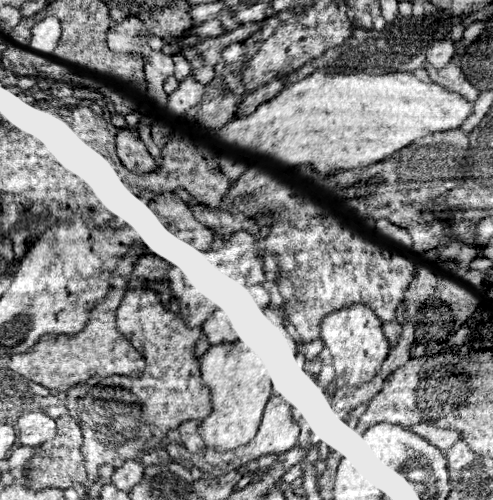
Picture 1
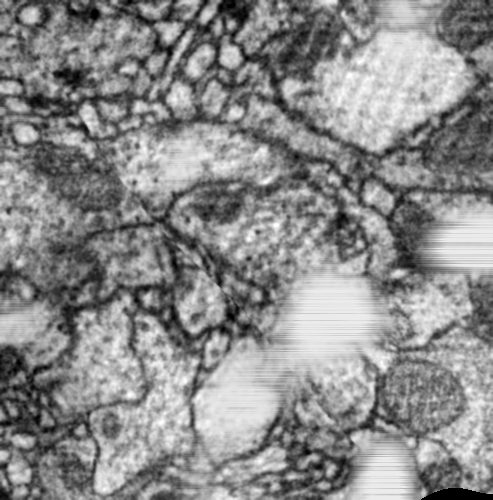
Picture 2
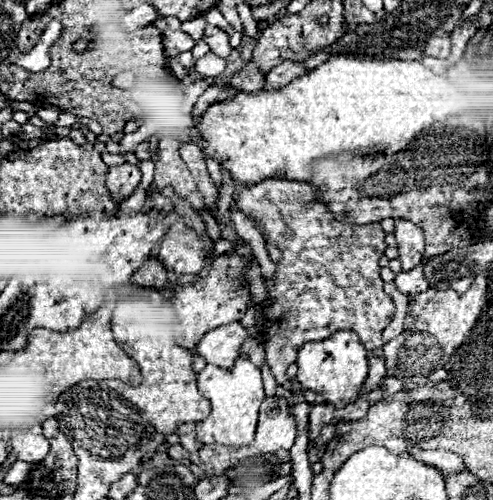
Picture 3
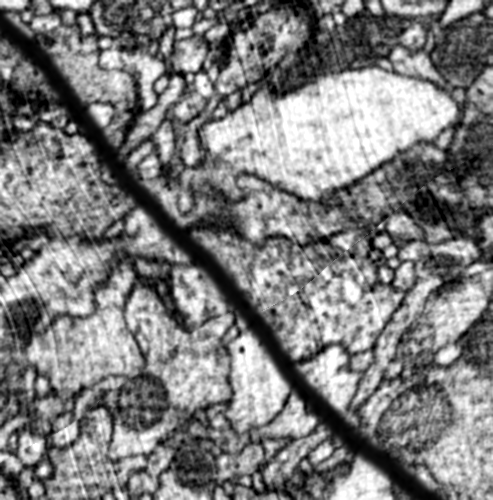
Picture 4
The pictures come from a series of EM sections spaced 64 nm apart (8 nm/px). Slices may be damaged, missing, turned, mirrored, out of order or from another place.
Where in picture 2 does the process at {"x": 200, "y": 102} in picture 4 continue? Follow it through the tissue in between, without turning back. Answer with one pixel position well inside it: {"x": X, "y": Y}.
{"x": 201, "y": 60}

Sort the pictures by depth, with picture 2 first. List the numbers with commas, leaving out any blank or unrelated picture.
2, 4, 1, 3

